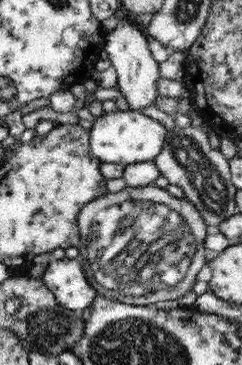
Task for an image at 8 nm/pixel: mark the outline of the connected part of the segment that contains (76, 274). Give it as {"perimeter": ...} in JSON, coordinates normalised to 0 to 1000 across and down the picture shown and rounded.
{"perimeter":[[[326,710],[207,712],[161,764],[240,836],[314,858],[368,844],[401,811],[343,756]]]}

